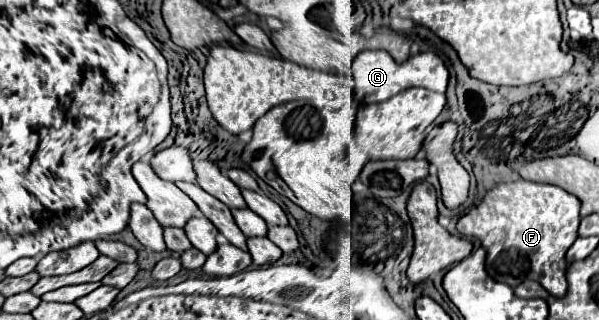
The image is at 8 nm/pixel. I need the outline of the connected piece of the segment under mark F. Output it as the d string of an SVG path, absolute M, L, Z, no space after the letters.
M516 180L510 184L498 184L486 192L482 202L474 206L468 214L458 220L458 232L464 236L474 236L482 242L486 250L486 270L494 280L506 282L516 288L524 280L540 282L550 294L564 296L568 290L566 282L566 252L578 238L580 224L580 204L576 196L552 184L536 184L528 180Z

